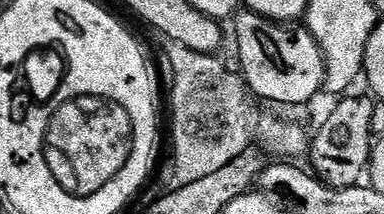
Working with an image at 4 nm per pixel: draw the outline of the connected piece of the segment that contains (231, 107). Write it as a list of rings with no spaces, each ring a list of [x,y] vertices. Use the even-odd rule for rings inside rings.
[[[176,39],[161,42],[170,60],[174,86],[170,89],[170,137],[174,140],[173,188],[215,174],[253,146],[260,124],[259,102],[241,72],[229,69],[217,56],[184,47]]]

